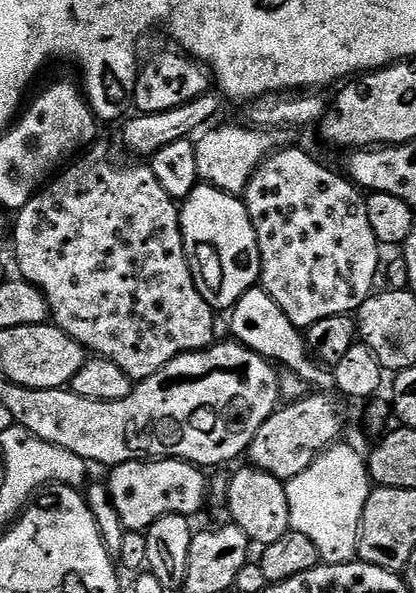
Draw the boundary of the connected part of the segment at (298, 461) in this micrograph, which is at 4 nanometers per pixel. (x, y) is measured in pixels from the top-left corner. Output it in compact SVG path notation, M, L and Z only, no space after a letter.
M311 392L296 402L279 405L252 440L248 451L249 465L276 476L282 482L290 482L312 460L316 460L327 448L335 445L342 434L342 410L326 395L326 392Z

